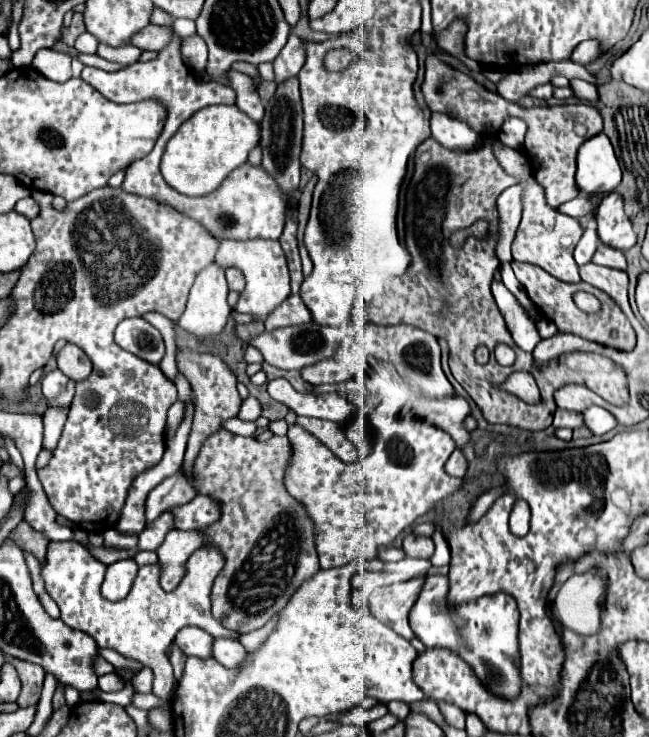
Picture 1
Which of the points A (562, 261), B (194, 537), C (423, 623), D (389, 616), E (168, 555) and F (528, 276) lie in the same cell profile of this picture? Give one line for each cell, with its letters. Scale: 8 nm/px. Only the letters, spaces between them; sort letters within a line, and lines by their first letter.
A
B E
C
D
F

